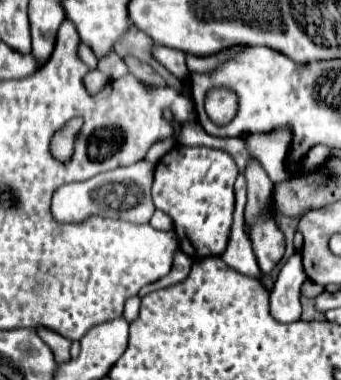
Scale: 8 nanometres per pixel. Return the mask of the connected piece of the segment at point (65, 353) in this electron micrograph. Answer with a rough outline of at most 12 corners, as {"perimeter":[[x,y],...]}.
{"perimeter":[[45,326],[37,334],[59,364],[69,360],[71,340]]}

